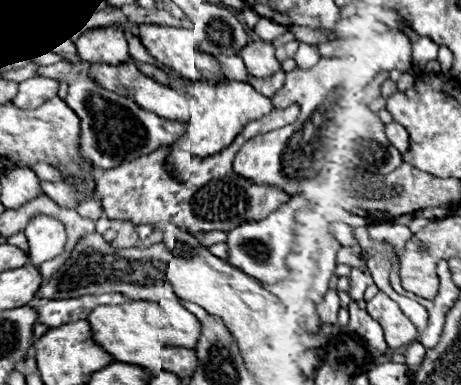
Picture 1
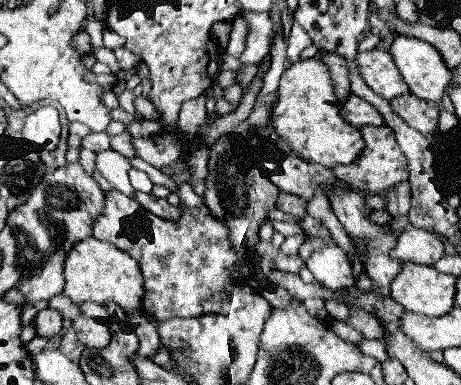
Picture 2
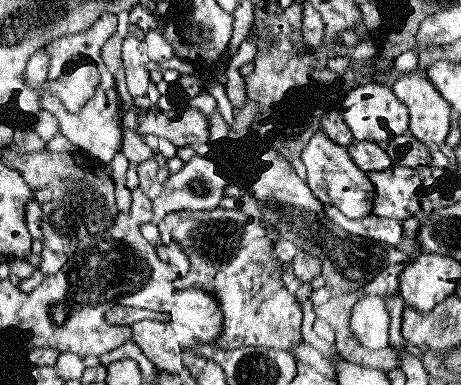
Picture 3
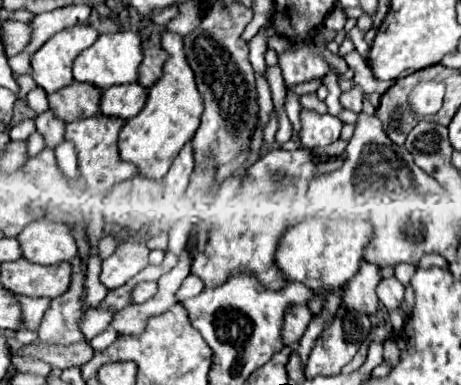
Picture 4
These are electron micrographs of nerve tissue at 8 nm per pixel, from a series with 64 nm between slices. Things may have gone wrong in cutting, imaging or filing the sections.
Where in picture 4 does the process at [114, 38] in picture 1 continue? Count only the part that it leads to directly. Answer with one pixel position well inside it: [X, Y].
[267, 384]

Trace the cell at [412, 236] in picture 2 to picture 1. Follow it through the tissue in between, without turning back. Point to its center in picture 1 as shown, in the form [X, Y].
[14, 287]

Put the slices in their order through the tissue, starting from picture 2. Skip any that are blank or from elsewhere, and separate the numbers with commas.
2, 4, 3, 1

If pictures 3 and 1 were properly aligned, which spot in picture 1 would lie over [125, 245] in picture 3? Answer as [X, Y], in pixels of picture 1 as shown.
[310, 187]

